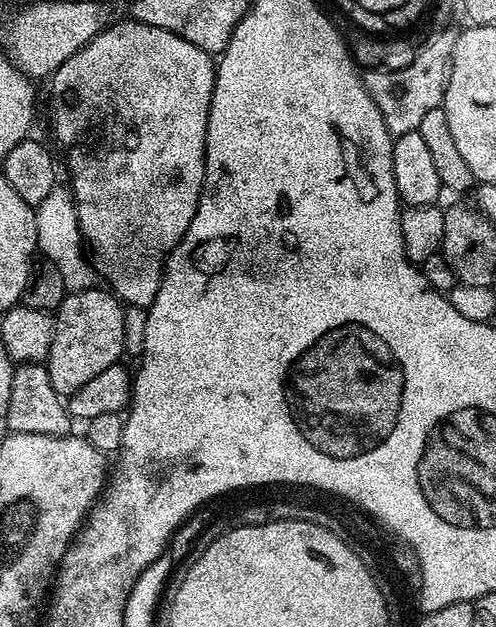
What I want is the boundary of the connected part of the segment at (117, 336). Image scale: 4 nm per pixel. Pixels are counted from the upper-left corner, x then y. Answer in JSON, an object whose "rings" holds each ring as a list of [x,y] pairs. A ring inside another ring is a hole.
{"rings":[[[90,288],[66,293],[55,311],[53,339],[47,367],[51,387],[60,396],[68,396],[83,388],[87,380],[99,376],[103,368],[111,368],[122,361],[126,307],[108,289]]]}

